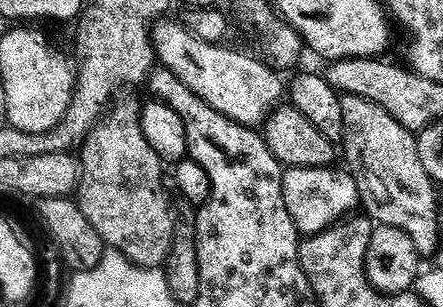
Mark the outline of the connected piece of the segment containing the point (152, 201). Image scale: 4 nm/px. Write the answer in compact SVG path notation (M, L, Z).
M135 96L114 97L109 111L95 124L83 142L77 164L81 169L81 179L77 185L77 203L81 214L89 218L89 226L101 234L104 245L121 250L134 264L163 266L171 253L171 235L175 229L173 208L167 205L167 192L163 189L164 161L149 146L145 130L139 121L141 100Z

